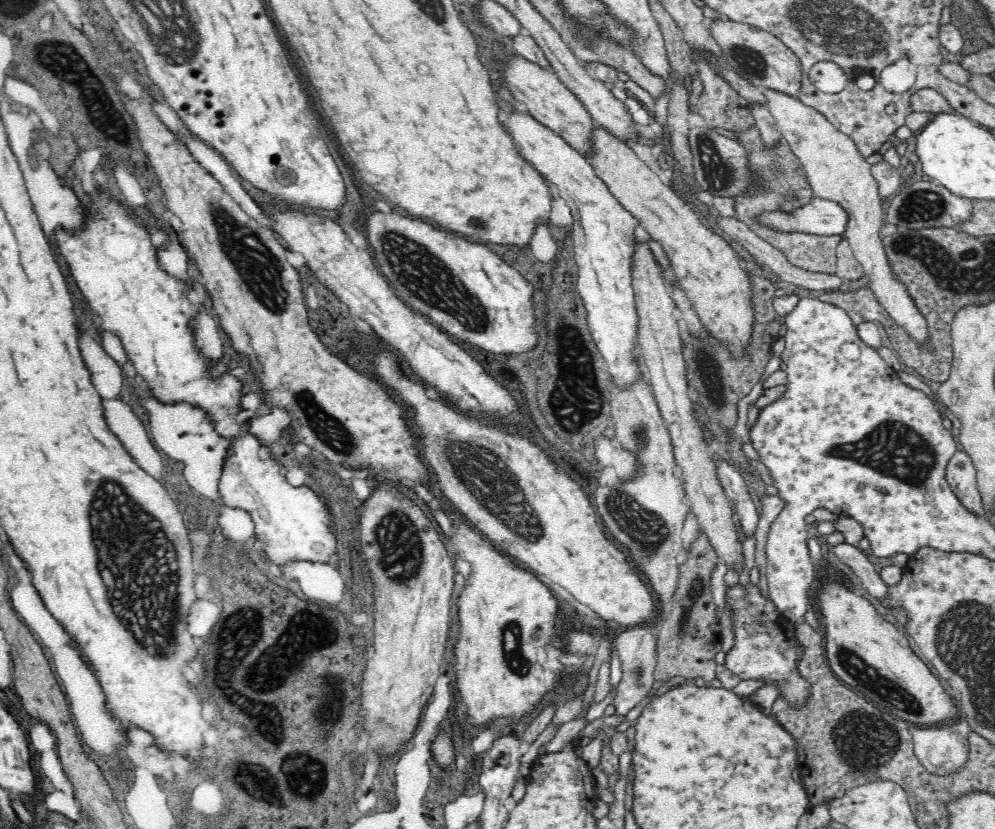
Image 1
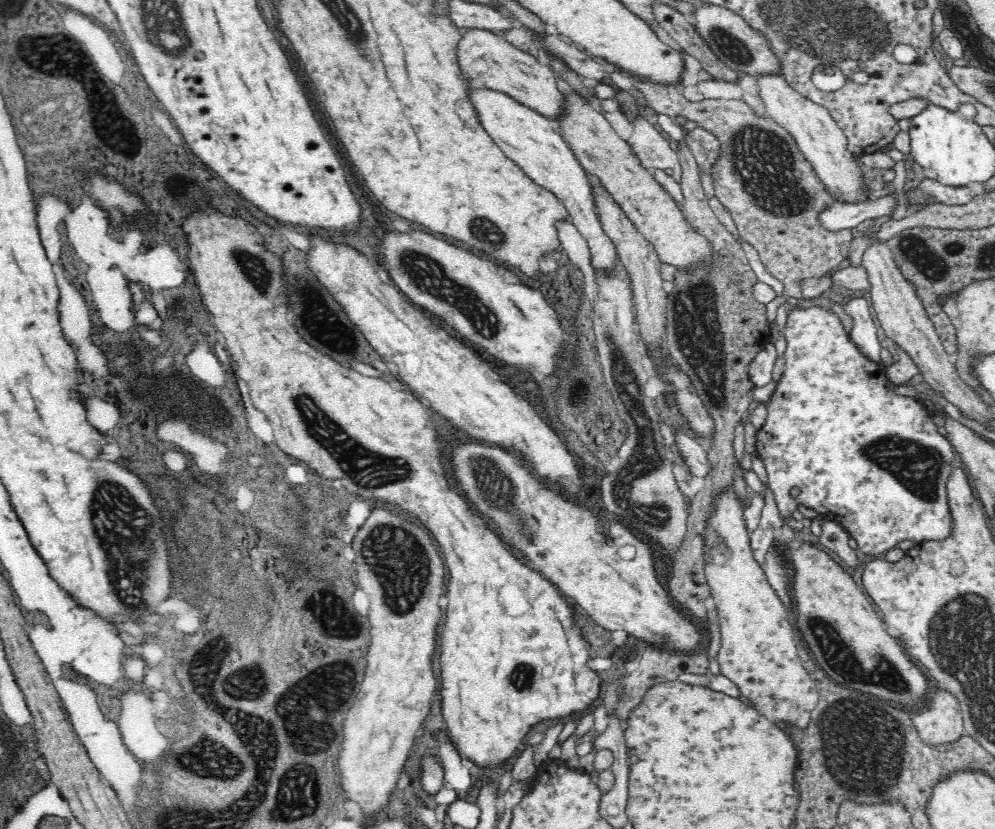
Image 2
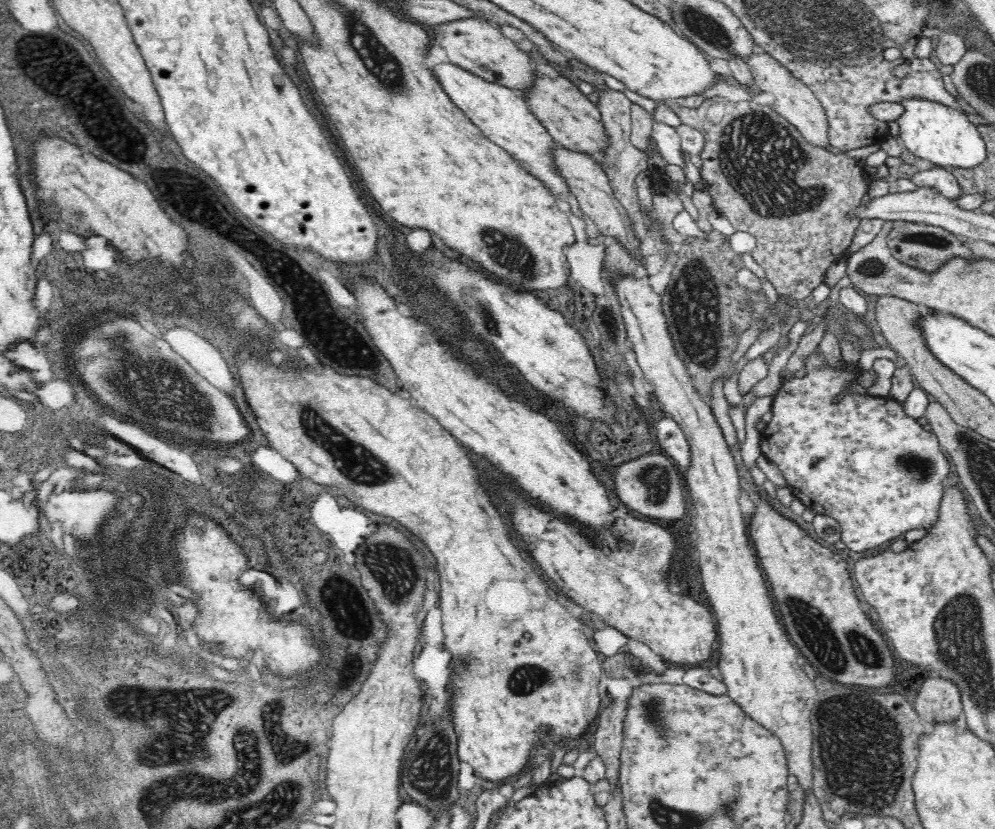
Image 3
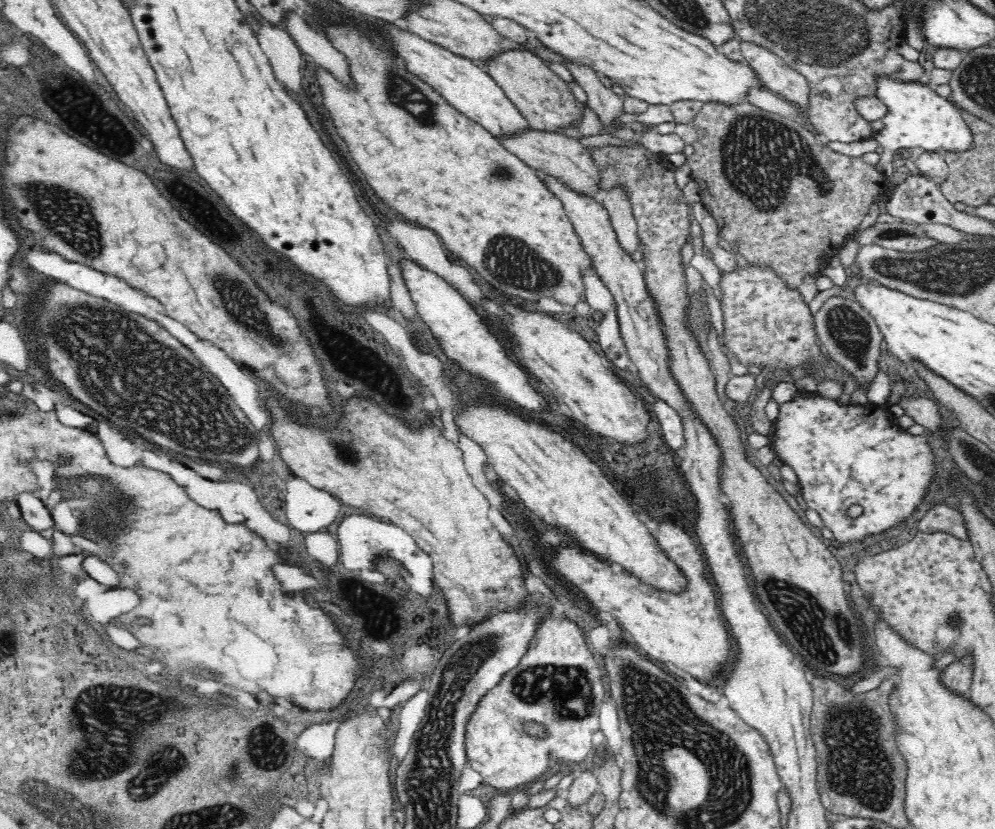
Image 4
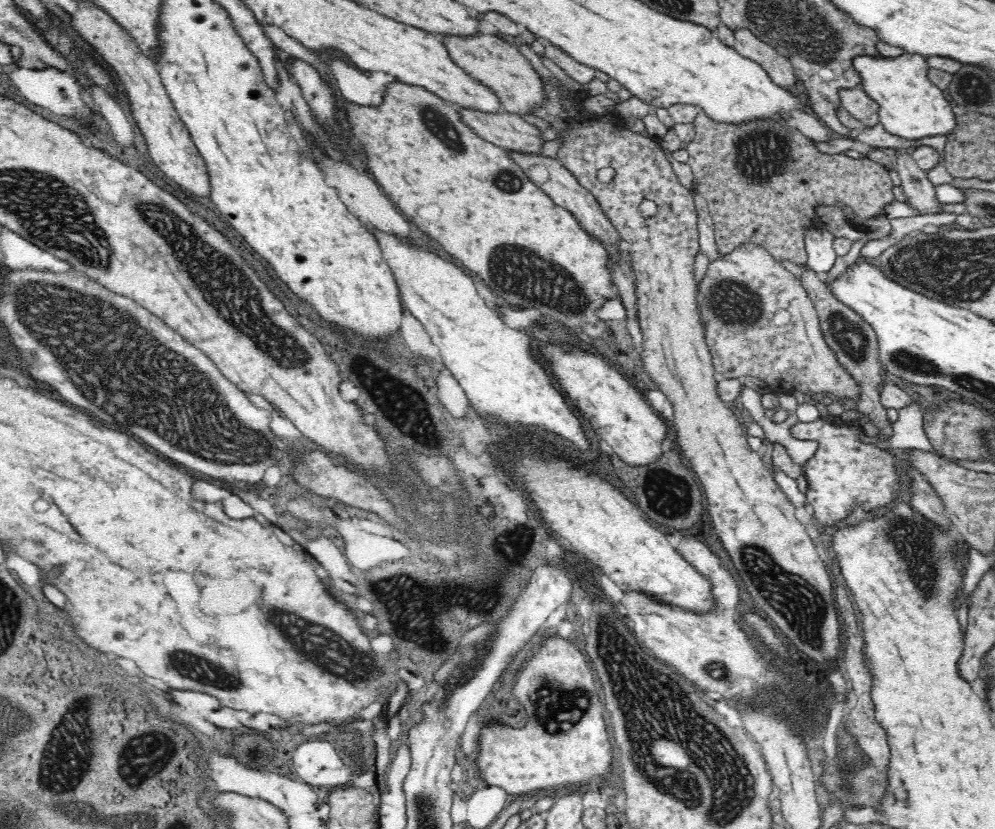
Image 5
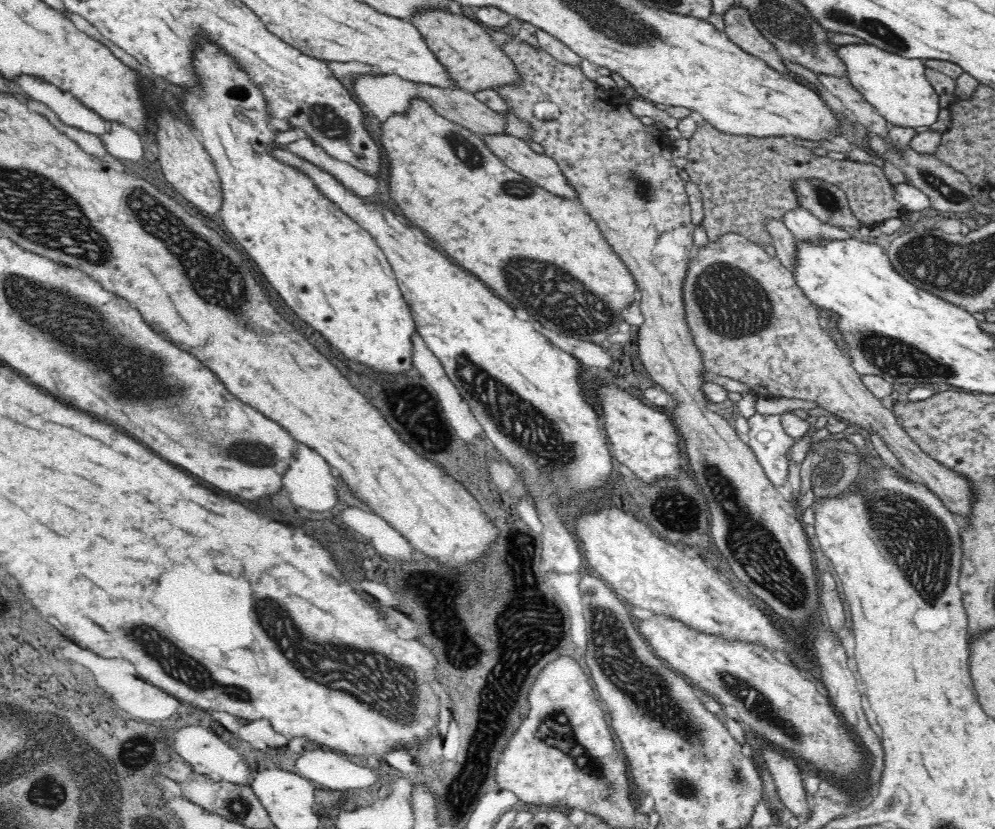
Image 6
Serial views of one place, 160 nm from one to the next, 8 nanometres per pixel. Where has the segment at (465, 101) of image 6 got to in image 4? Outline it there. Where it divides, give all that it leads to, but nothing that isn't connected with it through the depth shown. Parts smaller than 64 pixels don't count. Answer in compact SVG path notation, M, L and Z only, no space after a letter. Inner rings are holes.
M530 128L524 130L520 136L502 138L500 142L528 166L536 170L544 170L545 174L557 178L571 192L602 203L604 192L601 186L603 179L600 165L594 161L591 148L578 142L578 139Z

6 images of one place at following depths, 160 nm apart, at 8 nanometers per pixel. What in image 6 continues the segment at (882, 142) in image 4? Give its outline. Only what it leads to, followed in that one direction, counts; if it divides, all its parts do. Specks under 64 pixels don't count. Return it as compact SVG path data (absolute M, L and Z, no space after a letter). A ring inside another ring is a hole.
M869 44L841 46L838 55L844 60L850 83L887 120L889 127L926 128L938 122L940 98L926 78L923 59L904 58Z

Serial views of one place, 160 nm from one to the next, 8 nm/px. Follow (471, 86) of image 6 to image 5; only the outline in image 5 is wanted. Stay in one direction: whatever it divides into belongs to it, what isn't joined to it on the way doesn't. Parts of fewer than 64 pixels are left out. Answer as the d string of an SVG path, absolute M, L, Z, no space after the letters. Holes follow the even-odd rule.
M478 35L474 39L443 38L442 42L449 48L450 55L458 65L464 67L472 77L480 79L494 89L506 112L518 116L536 116L536 112L540 112L550 102L550 97L544 79L534 69L532 62L518 48L498 36Z

